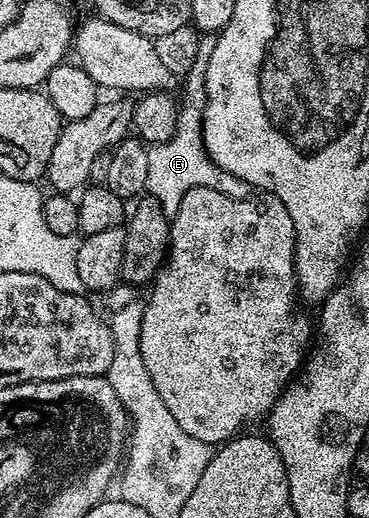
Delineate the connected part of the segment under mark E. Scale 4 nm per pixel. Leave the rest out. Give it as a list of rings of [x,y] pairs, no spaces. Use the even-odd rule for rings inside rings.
[[[203,33],[200,37],[197,57],[191,69],[186,73],[188,89],[184,92],[184,100],[179,105],[180,121],[174,130],[174,138],[170,142],[153,144],[149,147],[150,178],[148,179],[147,195],[160,204],[160,208],[169,218],[178,210],[182,198],[186,198],[186,190],[194,190],[194,186],[210,186],[210,190],[222,190],[222,194],[230,194],[232,198],[249,195],[250,186],[242,178],[222,170],[208,157],[204,149],[204,115],[206,98],[206,68],[214,46],[217,45],[215,33]]]

